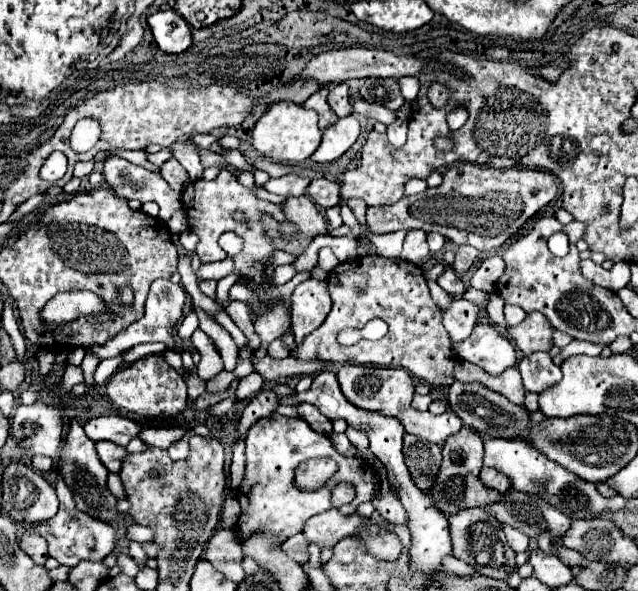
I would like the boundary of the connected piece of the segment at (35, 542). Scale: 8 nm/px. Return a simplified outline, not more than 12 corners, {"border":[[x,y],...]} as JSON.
{"border":[[24,533],[20,549],[34,563],[44,565],[48,559],[46,541],[36,533]]}

